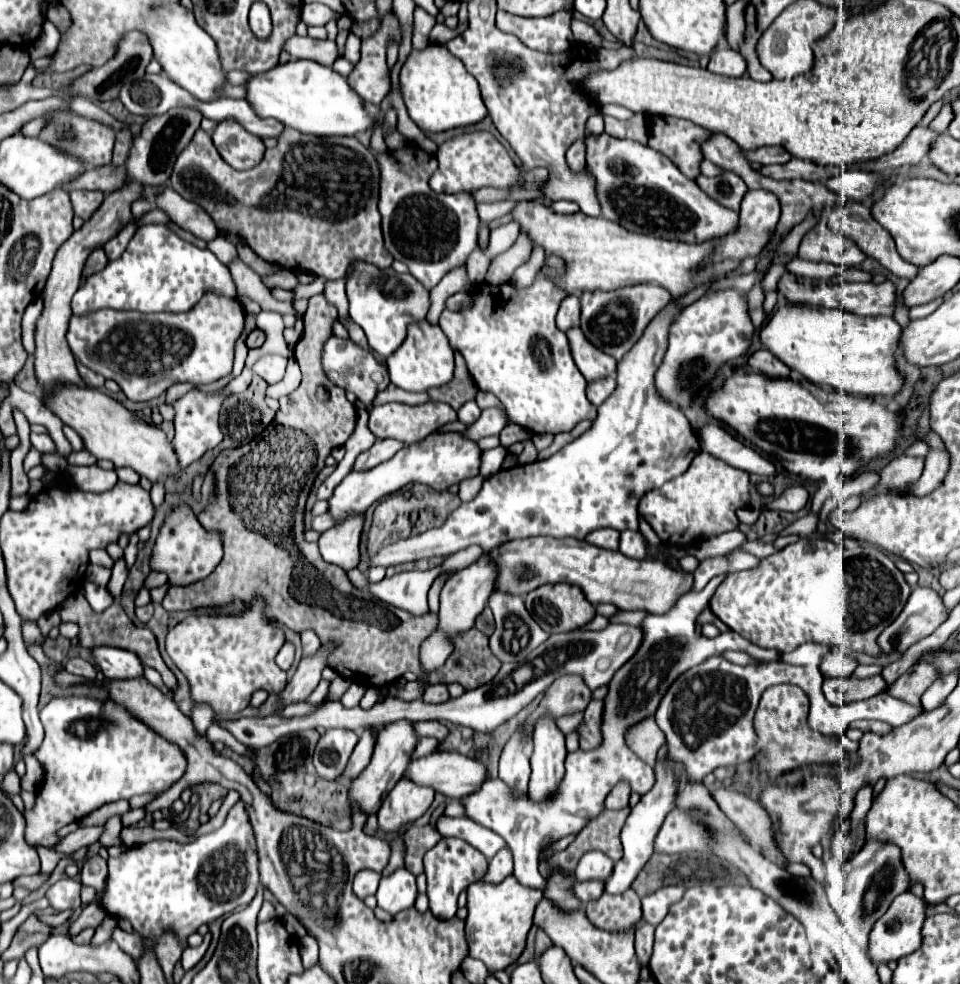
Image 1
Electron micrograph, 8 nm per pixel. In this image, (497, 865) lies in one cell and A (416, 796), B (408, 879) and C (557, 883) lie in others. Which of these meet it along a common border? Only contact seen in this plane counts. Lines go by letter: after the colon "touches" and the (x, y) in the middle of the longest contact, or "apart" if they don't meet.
A: apart
B: apart
C: apart

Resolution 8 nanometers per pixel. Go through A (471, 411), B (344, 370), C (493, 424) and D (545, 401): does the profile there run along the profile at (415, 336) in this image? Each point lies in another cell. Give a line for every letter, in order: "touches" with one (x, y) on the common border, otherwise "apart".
A: apart
B: touches (388, 372)
C: apart
D: touches (447, 338)

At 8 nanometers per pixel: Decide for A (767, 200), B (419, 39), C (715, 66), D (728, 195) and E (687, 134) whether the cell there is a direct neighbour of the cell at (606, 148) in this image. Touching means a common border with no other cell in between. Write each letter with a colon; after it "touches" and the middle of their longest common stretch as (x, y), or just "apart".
A: touches (736, 229)
B: apart
C: apart
D: touches (713, 197)
E: touches (672, 160)

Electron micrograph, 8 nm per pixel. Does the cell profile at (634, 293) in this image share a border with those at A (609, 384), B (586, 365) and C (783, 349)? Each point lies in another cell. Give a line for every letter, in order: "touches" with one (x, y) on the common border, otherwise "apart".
A: apart
B: touches (595, 346)
C: apart

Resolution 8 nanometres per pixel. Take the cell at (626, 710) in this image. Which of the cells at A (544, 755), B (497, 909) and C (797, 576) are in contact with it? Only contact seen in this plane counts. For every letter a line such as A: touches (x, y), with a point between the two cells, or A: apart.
A: touches (554, 789)
B: touches (525, 885)
C: touches (751, 641)

